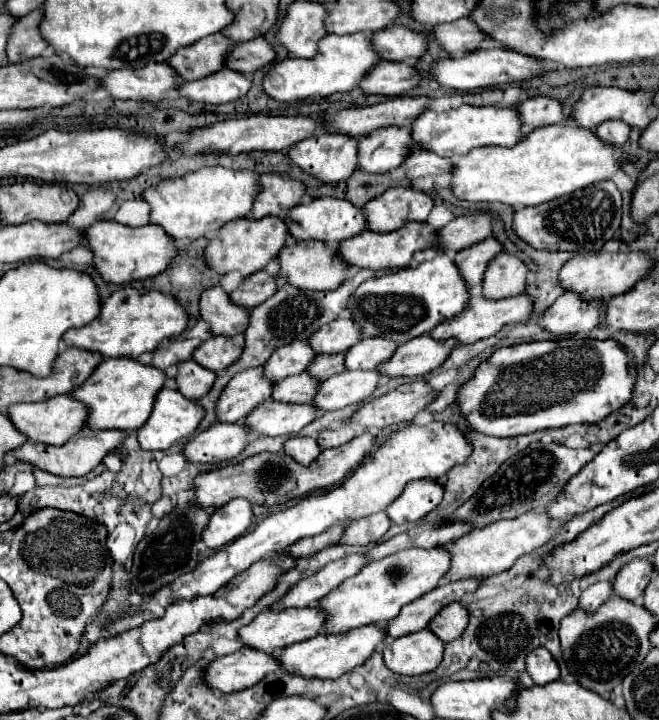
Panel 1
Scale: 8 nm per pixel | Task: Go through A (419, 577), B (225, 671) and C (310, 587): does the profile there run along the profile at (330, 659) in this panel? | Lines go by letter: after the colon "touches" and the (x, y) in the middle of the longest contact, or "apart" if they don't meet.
A: touches (352, 628)
B: touches (277, 661)
C: apart

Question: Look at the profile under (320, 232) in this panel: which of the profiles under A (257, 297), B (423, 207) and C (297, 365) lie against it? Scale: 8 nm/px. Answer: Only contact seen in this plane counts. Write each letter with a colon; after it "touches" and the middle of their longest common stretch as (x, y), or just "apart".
A: apart
B: touches (365, 218)
C: apart

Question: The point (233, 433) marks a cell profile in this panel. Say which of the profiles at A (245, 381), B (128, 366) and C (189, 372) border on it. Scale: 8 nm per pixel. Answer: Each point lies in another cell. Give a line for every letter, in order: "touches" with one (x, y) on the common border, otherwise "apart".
A: touches (230, 422)
B: apart
C: apart

